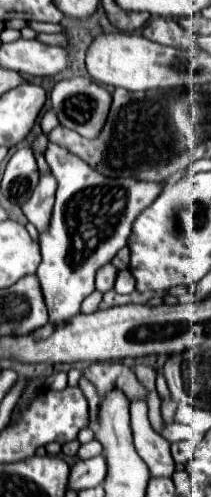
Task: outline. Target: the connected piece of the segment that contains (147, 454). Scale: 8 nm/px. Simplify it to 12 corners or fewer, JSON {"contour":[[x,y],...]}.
{"contour":[[144,401],[130,405],[134,445],[152,477],[172,477],[170,443],[148,421]]}

